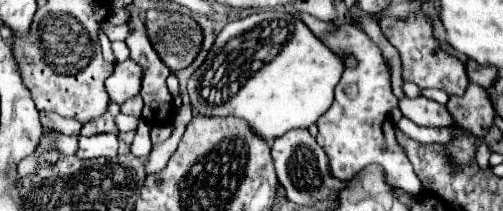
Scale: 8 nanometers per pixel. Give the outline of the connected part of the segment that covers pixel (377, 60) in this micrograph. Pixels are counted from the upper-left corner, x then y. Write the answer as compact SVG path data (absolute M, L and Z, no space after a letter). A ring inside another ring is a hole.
M340 25L334 33L322 33L318 39L322 39L322 43L338 57L356 59L356 67L344 67L342 79L336 85L332 107L316 121L316 141L330 159L332 175L340 181L350 181L368 165L380 165L386 183L408 193L422 193L424 187L416 177L408 155L404 155L404 147L400 147L394 135L390 111L398 107L398 99L390 89L390 69L376 43L372 43L372 39L358 25Z

